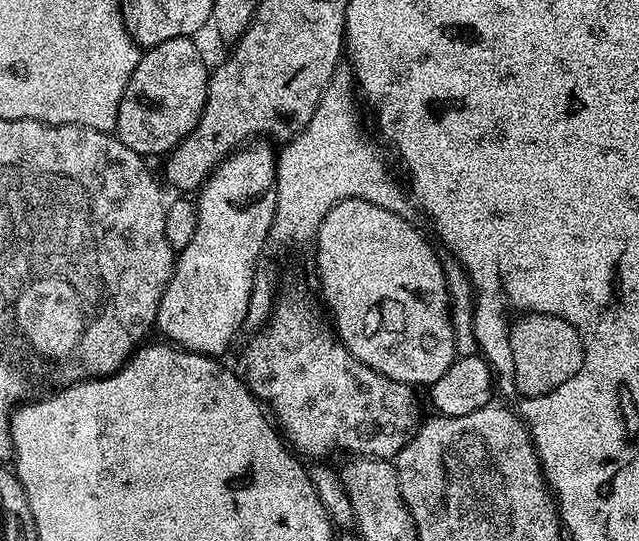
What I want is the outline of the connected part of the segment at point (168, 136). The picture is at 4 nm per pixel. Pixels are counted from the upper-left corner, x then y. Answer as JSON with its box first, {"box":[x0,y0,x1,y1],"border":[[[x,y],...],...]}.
{"box":[115,37,210,157],"border":[[[175,37],[148,48],[135,65],[131,81],[119,101],[115,134],[143,157],[161,155],[178,147],[195,129],[207,101],[210,68],[205,68],[205,59],[189,37]]]}

